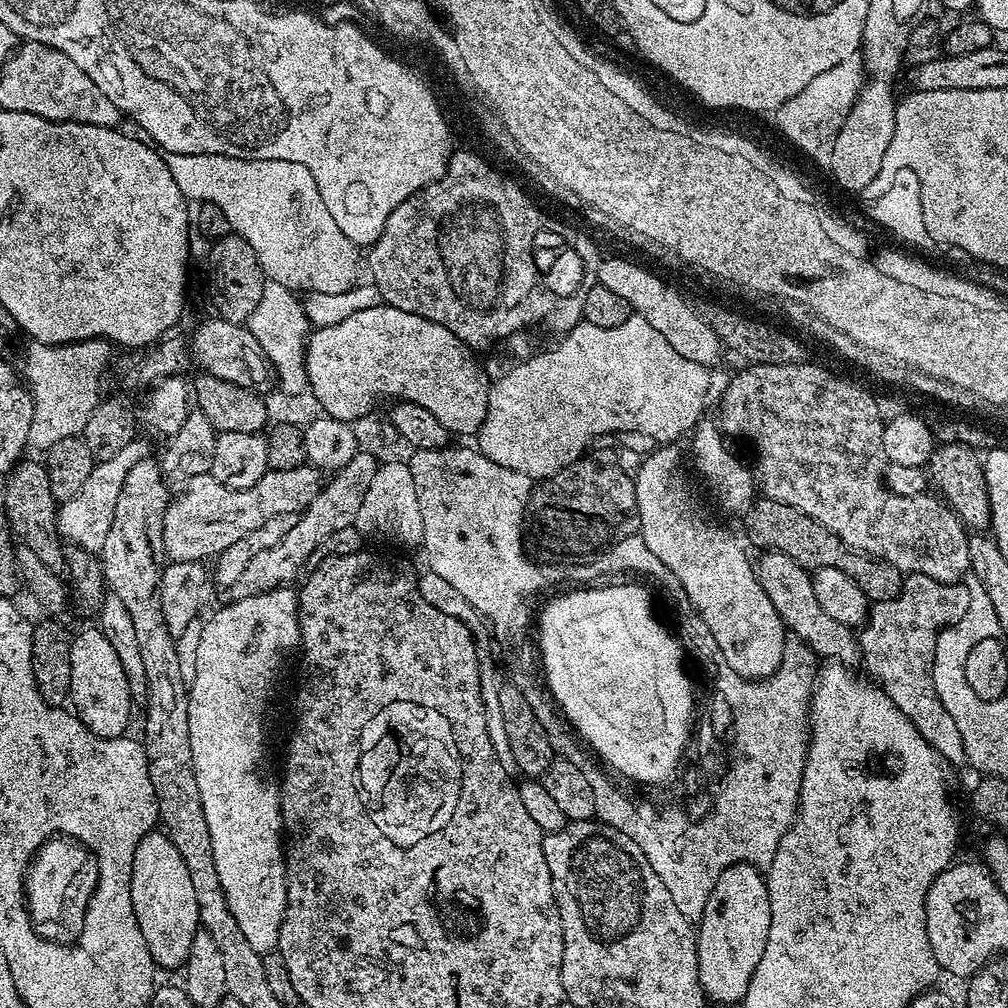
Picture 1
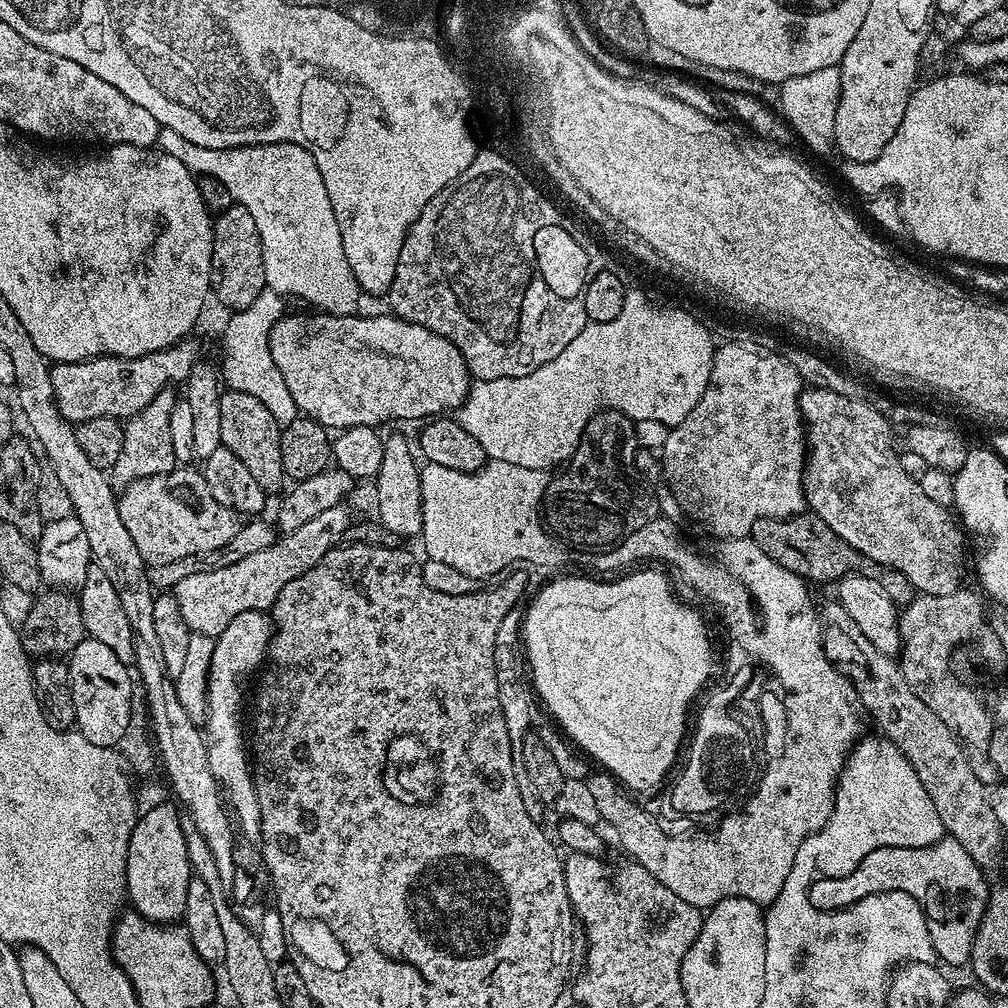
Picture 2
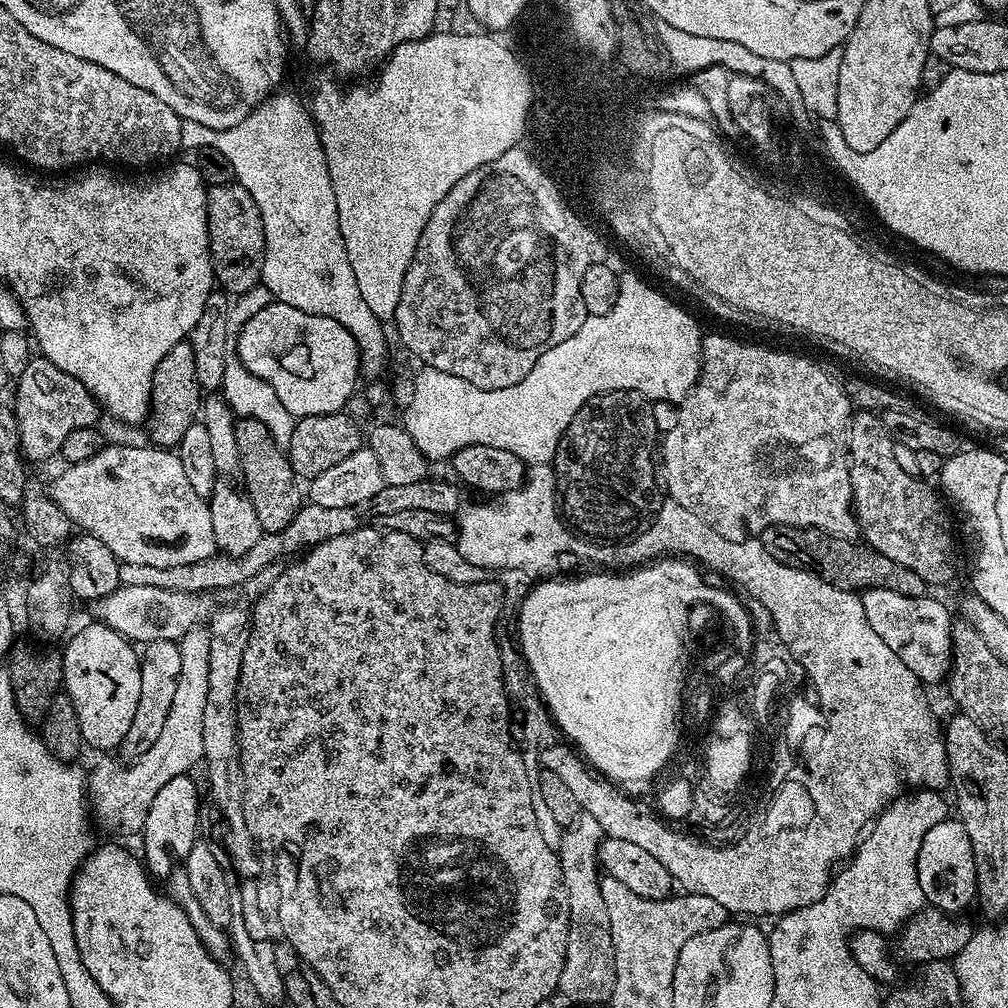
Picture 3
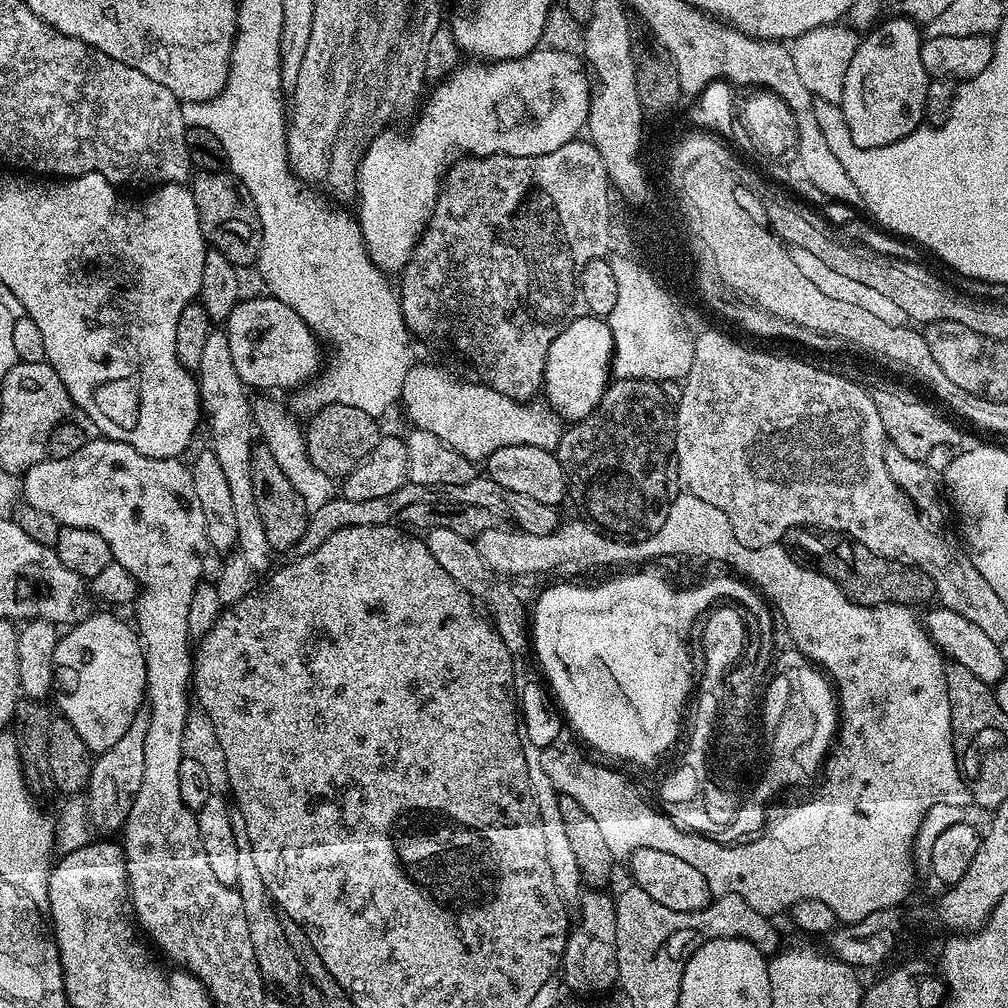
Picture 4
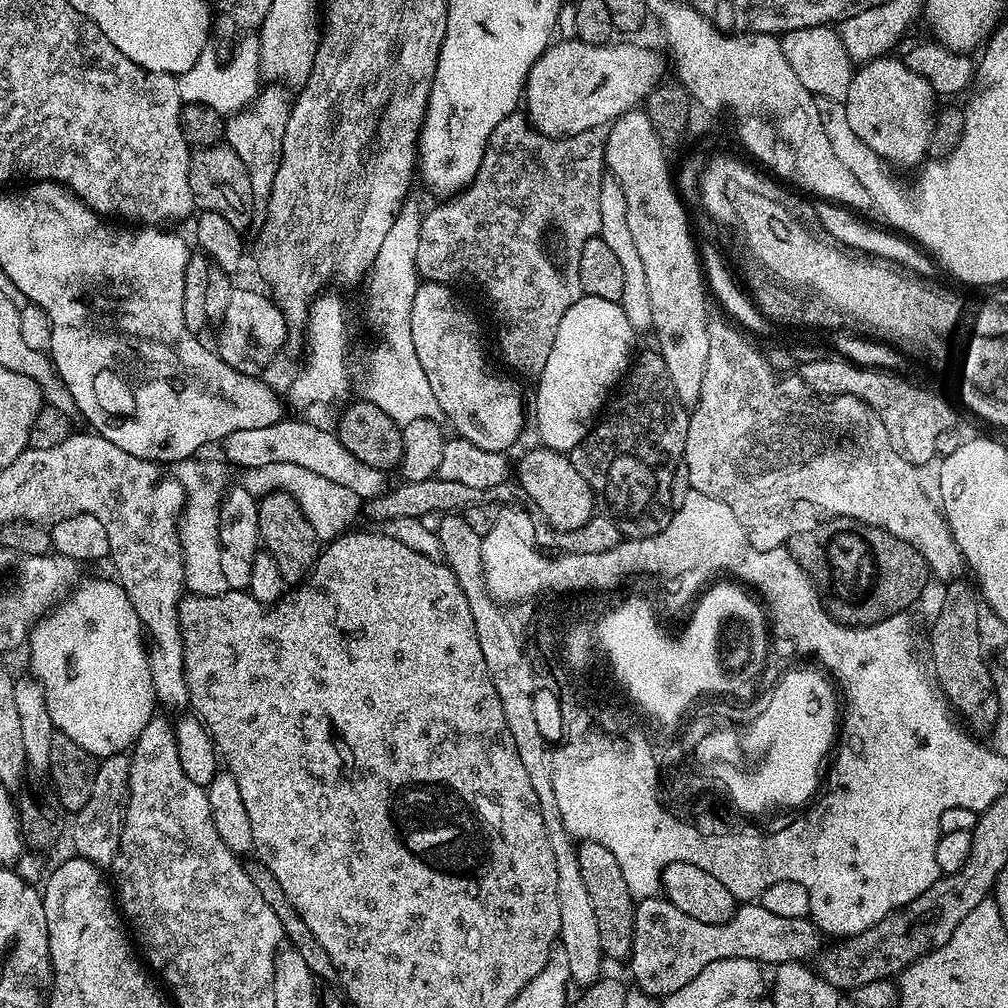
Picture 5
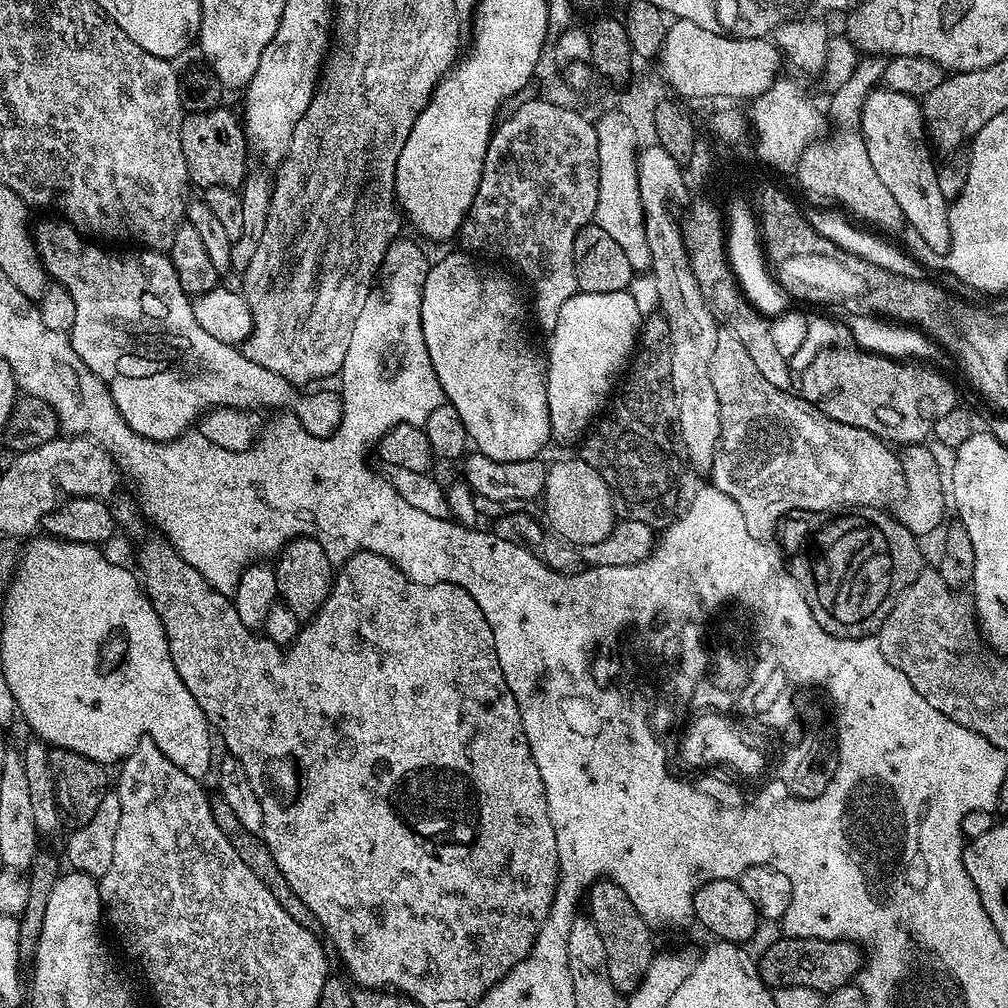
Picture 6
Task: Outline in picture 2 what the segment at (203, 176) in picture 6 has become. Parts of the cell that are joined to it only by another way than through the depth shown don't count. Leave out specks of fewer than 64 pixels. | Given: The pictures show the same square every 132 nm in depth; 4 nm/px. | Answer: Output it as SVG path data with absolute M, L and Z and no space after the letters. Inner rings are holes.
M232 203L215 217L212 225L212 287L211 295L222 307L241 312L266 287L266 270L262 262L262 238L254 218L246 206Z

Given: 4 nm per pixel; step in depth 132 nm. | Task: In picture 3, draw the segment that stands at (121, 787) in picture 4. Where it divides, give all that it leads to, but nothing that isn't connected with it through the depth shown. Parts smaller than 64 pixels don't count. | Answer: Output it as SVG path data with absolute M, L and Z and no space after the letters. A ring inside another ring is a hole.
M159 640L143 645L140 657L140 673L142 674L142 694L138 698L138 706L134 710L134 719L130 722L130 730L126 730L126 738L122 738L118 749L125 761L138 759L154 741L162 734L162 725L166 723L166 714L170 714L170 702L174 702L174 690L178 690L178 674L182 668L180 645L174 640Z

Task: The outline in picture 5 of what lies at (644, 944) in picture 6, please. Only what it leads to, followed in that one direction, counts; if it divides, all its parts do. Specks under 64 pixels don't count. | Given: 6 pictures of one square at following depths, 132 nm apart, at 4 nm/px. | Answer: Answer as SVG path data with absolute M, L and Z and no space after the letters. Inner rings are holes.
M593 840L583 841L576 849L576 857L582 870L582 882L586 882L586 890L590 890L590 903L594 906L594 915L598 921L598 942L602 942L605 957L609 961L627 961L632 954L637 901L626 886L622 866L618 866L618 858L614 858L606 846Z

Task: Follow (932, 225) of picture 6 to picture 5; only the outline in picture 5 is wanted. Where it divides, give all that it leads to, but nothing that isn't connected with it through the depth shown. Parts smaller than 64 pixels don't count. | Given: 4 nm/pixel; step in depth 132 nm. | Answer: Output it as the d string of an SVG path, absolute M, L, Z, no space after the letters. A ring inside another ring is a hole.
M895 55L880 56L852 73L848 97L844 100L850 130L889 165L912 168L925 163L931 134L938 113L938 97L926 78L914 74L903 59Z

